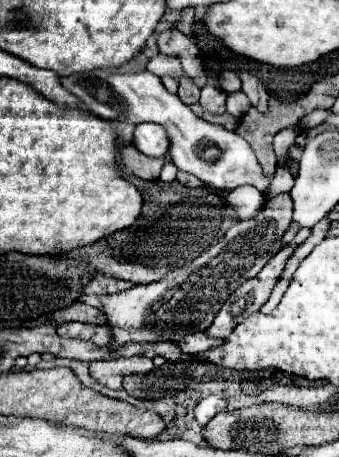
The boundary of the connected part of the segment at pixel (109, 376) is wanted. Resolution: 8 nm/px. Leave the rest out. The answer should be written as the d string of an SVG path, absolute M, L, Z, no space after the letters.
M131 357L131 359L113 359L113 361L91 361L91 377L111 389L121 389L121 381L131 373L149 373L153 361L149 357Z

